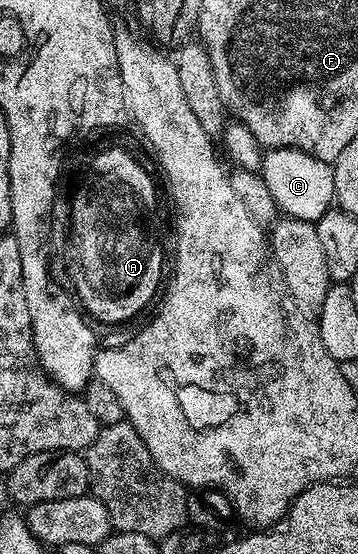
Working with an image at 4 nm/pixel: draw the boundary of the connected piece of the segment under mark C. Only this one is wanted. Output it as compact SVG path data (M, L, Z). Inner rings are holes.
M275 147L262 157L260 172L272 201L276 201L283 216L317 224L324 213L331 210L334 198L334 169L331 164L320 161L295 147Z

